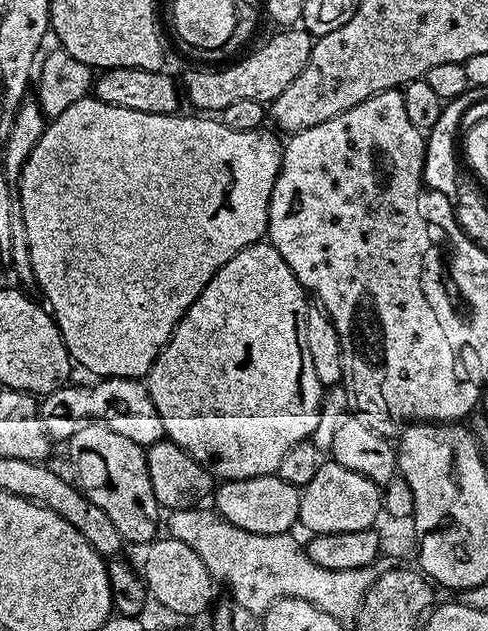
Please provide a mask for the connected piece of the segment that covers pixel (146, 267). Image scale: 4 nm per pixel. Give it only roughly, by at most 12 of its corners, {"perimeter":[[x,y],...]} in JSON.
{"perimeter":[[79,100],[19,178],[73,361],[147,377],[275,131]]}

